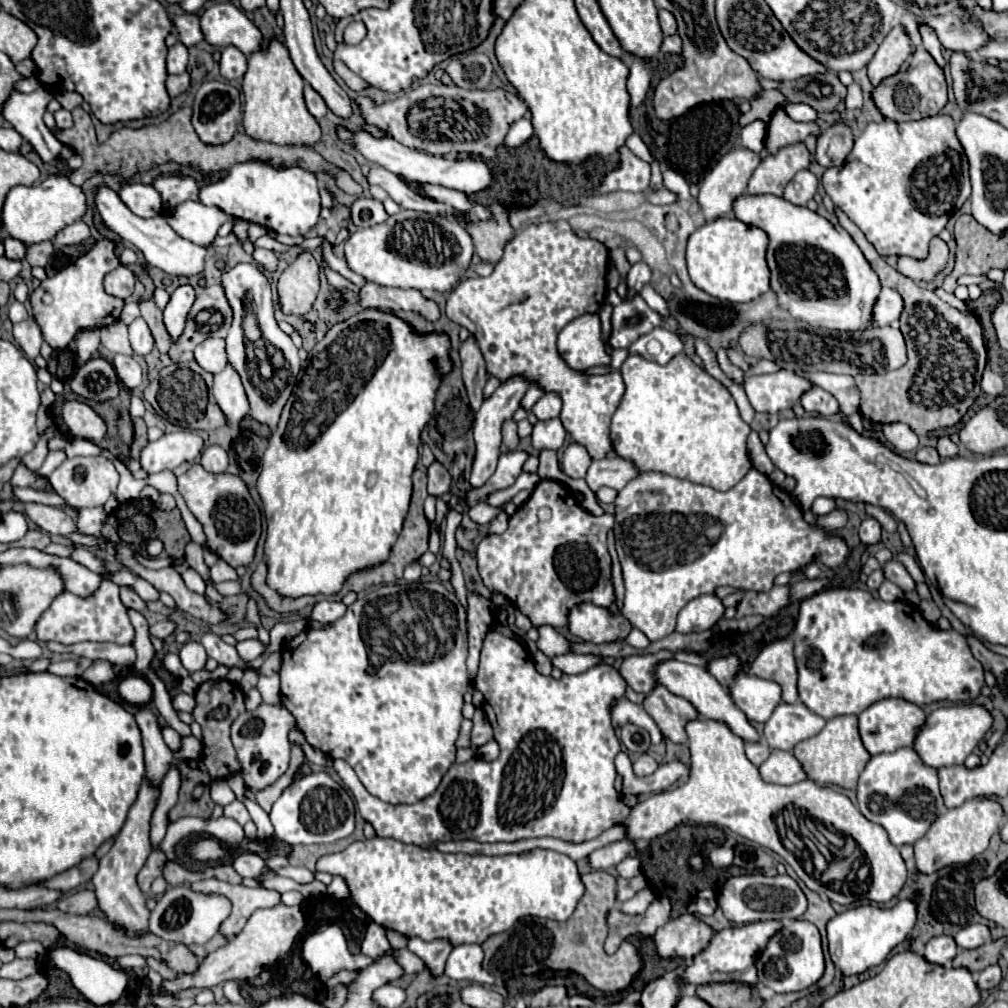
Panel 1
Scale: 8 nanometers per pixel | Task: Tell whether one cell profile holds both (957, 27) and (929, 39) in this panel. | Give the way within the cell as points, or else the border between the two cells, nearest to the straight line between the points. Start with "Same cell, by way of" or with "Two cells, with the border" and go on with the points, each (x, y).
Two cells, with the border (918, 23), (927, 24), (928, 26), (931, 26), (931, 29), (935, 30), (935, 33), (938, 35), (939, 41), (941, 42), (943, 49)

